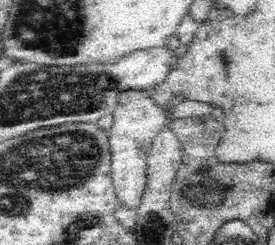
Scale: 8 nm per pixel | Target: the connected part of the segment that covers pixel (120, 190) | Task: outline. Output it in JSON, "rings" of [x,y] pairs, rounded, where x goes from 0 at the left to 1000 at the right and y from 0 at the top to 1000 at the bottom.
{"rings":[[[465,363],[433,371],[429,445],[415,453],[411,502],[389,527],[404,616],[400,714],[425,845],[502,857],[531,780],[538,661],[535,624],[556,559],[589,514],[618,502],[615,441],[567,433],[545,367]]]}

